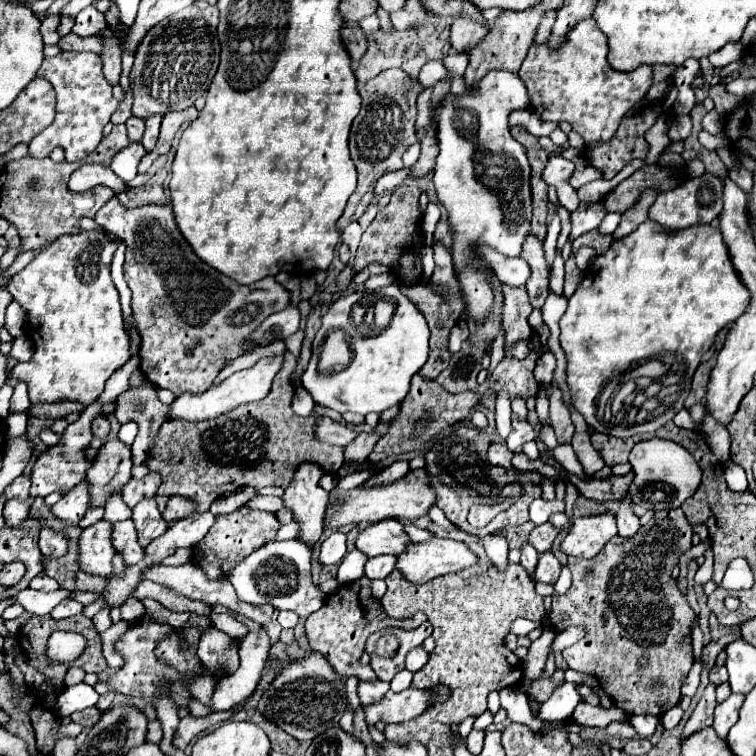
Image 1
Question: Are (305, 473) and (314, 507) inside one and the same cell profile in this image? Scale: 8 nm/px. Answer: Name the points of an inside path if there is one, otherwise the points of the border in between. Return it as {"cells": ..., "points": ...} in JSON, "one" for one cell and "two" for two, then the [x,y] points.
{"cells":"one","points":[[312,490]]}

